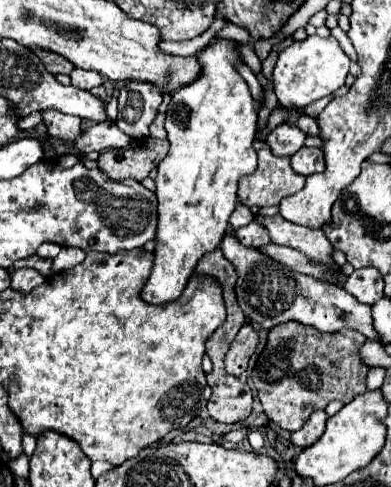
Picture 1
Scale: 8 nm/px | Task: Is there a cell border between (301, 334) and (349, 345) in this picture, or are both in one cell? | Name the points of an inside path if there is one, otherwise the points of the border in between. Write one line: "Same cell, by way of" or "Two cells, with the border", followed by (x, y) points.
Same cell, by way of (305, 347), (322, 346)

